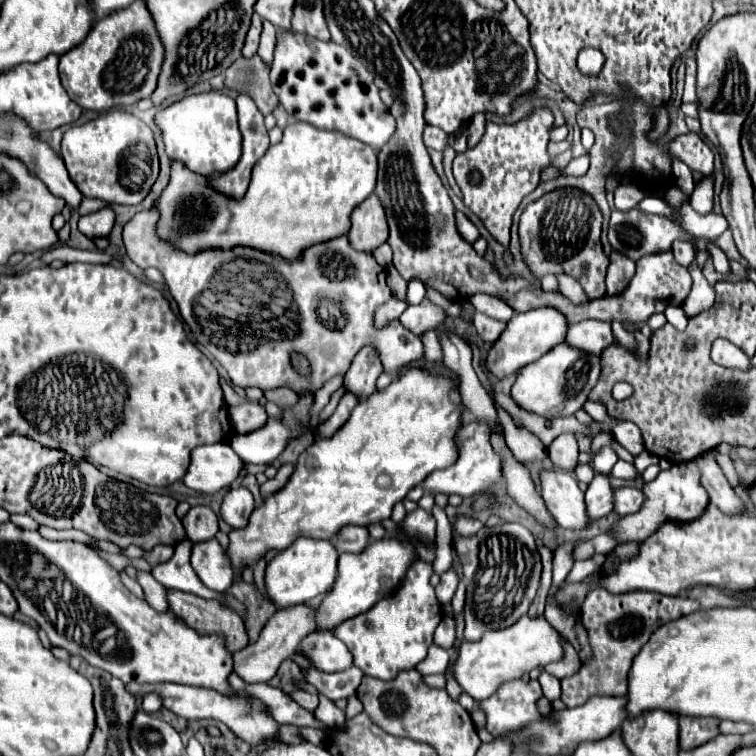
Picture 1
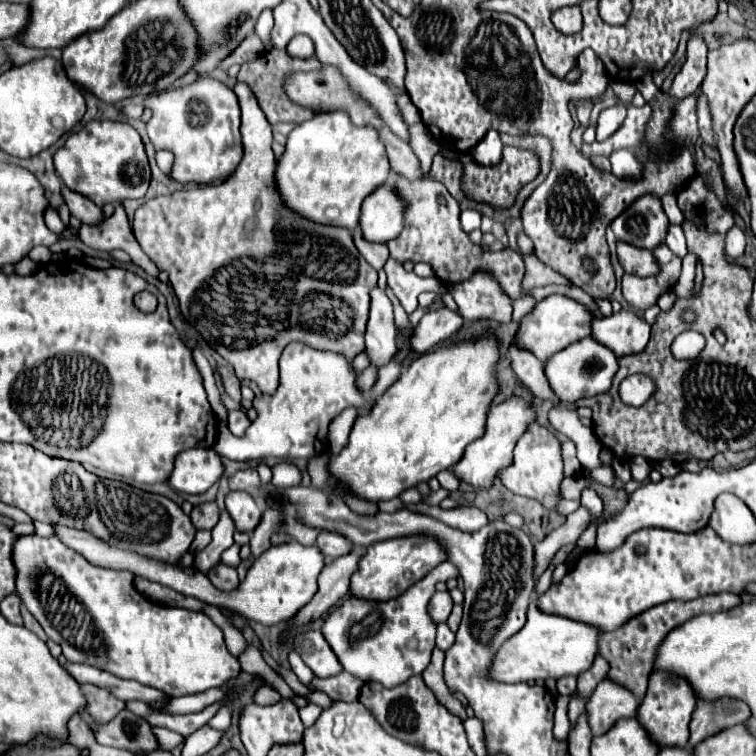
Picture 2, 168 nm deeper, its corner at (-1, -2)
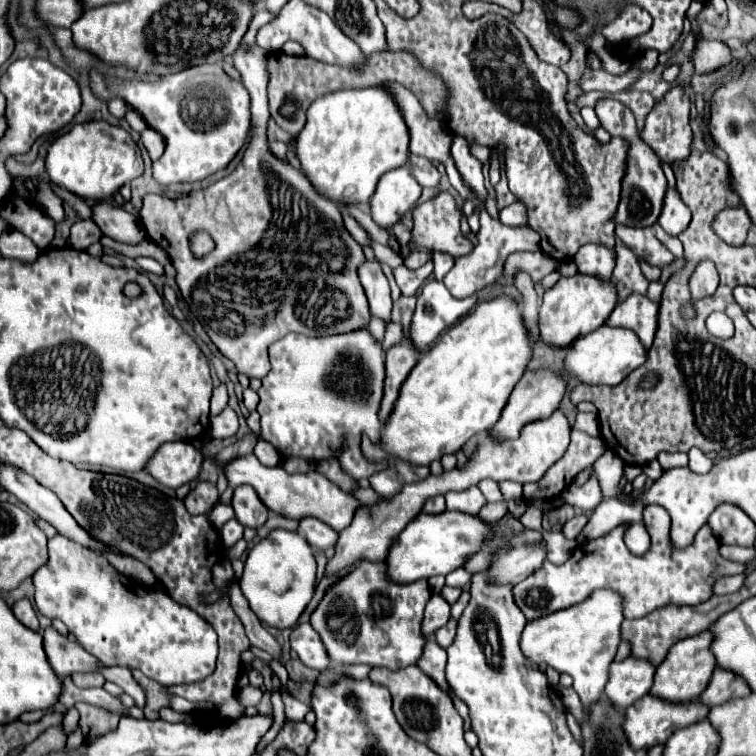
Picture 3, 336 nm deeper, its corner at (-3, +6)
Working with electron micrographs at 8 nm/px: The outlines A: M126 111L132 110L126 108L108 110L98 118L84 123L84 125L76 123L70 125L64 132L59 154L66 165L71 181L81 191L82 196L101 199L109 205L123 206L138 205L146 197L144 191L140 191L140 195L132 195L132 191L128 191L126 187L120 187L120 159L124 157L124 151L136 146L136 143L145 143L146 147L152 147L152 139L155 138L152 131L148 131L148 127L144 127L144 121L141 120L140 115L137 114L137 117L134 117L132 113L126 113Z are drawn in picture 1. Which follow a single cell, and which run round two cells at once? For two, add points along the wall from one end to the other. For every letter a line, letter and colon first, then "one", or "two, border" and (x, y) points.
A: one

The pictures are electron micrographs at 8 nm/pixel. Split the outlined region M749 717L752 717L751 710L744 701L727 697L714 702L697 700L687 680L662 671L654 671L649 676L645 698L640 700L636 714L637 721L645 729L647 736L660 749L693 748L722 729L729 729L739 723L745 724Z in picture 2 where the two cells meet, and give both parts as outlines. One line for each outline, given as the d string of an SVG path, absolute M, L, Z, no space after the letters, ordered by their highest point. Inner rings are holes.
M654 671L649 676L645 698L640 700L636 718L657 748L686 748L690 736L689 725L697 701L697 696L687 680L671 673Z
M724 697L714 702L698 700L689 725L688 747L695 747L722 729L745 724L749 717L752 717L751 710L744 701L737 698Z

